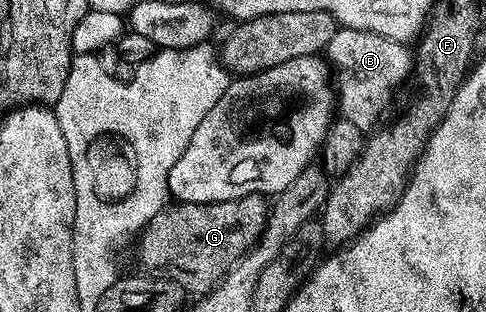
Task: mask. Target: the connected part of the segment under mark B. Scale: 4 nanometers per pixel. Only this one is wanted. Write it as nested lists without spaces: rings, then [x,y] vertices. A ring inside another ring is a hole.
[[[338,28],[335,36],[331,36],[327,62],[335,75],[335,106],[336,109],[337,106],[341,109],[340,117],[351,121],[363,132],[374,125],[372,122],[384,112],[385,105],[392,100],[393,89],[408,74],[410,77],[415,66],[414,55],[406,43],[387,40],[387,36],[375,36],[375,32],[344,28]]]

